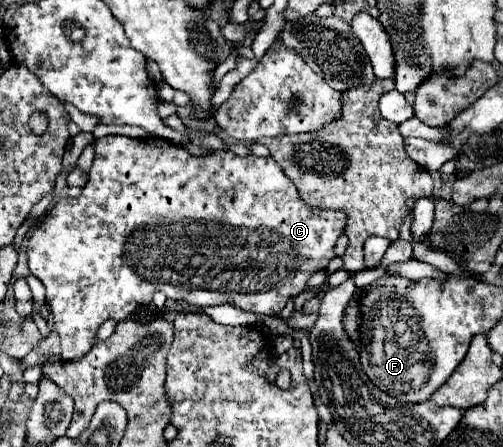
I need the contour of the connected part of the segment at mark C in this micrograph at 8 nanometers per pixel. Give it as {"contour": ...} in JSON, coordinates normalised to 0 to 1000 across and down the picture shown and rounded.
{"contour":[[[215,302],[215,306],[191,311],[187,333],[191,333],[187,369],[175,383],[175,405],[163,423],[163,436],[155,445],[119,445],[103,463],[103,472],[91,477],[76,512],[64,521],[60,548],[56,548],[60,611],[72,615],[91,642],[91,678],[99,687],[99,700],[107,709],[107,732],[123,767],[123,803],[135,803],[135,808],[159,803],[183,781],[187,749],[211,714],[247,718],[270,687],[294,682],[310,651],[330,655],[334,669],[370,673],[382,682],[410,687],[410,682],[457,678],[509,705],[549,705],[561,696],[573,664],[584,664],[608,647],[604,638],[624,606],[644,602],[652,593],[652,584],[664,575],[664,548],[680,512],[688,508],[688,490],[680,472],[636,472],[636,468],[620,472],[620,463],[612,463],[596,445],[584,409],[565,391],[561,374],[541,351],[529,351],[529,356],[505,351],[505,347],[473,351],[461,338],[425,338],[410,351],[390,351],[390,347],[378,347],[366,329],[346,324],[318,306],[262,311],[247,302]]]}

